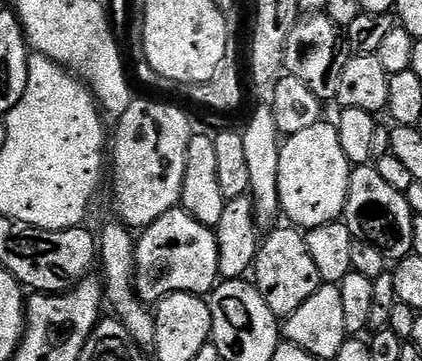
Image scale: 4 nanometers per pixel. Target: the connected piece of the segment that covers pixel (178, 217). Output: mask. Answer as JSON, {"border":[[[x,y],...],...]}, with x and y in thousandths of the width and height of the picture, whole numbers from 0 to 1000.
{"border":[[[415,576],[389,587],[389,598],[325,651],[318,795],[339,837],[372,842],[403,814],[488,820],[519,778],[517,668],[507,637],[445,598],[441,582]]]}

